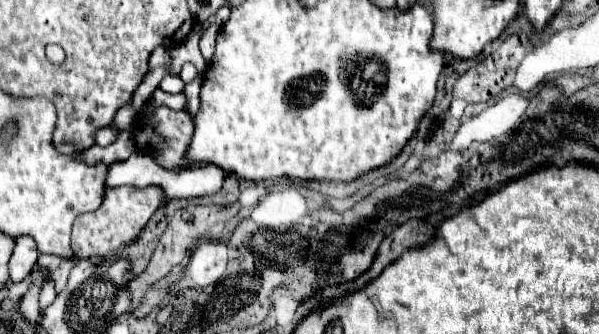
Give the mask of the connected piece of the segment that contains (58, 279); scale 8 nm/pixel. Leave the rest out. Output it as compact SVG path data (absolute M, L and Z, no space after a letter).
M40 254L38 266L48 272L48 280L52 280L56 290L60 292L66 286L66 278L68 278L70 268L74 266L74 260L66 260L66 258L50 256L50 254Z

